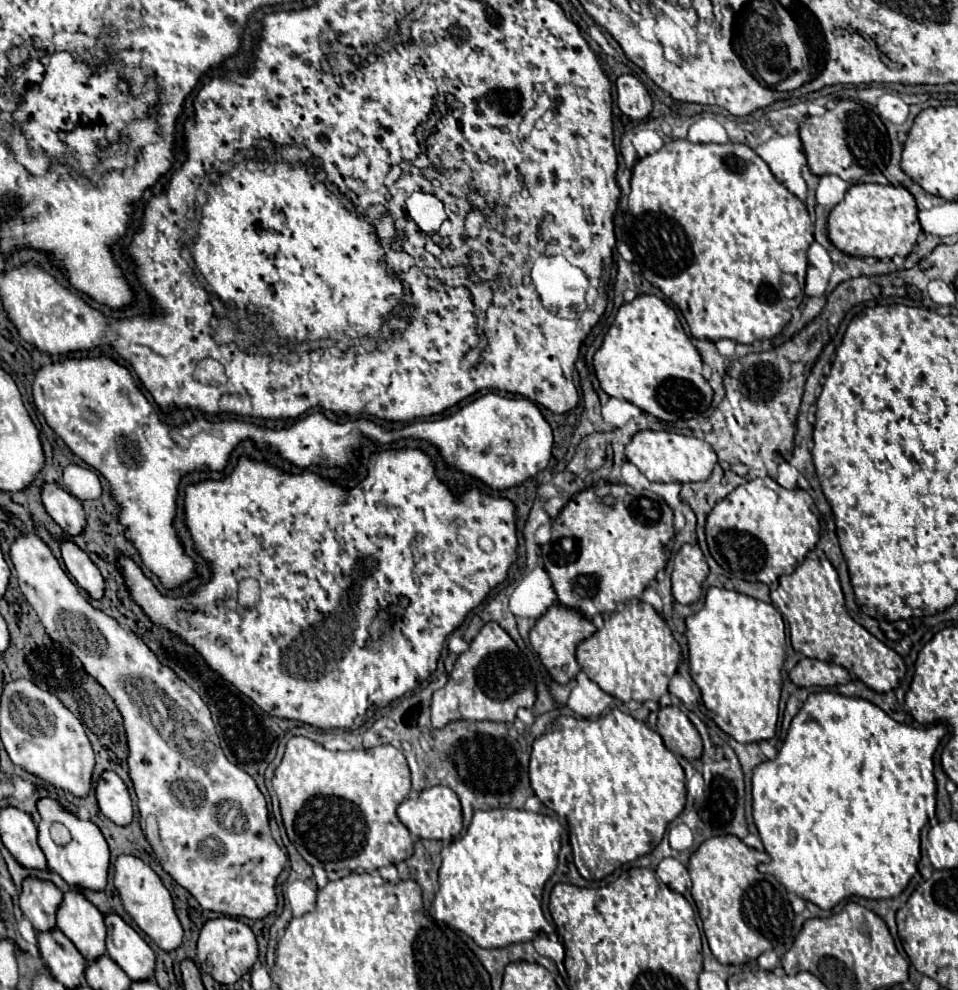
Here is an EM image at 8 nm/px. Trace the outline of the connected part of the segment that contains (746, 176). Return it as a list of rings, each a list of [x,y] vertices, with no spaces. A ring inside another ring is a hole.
[[[672,139],[666,143],[660,151],[640,159],[634,169],[632,169],[632,191],[630,191],[630,207],[628,213],[632,217],[632,227],[628,229],[626,243],[634,255],[634,263],[640,267],[640,273],[656,285],[670,301],[678,305],[682,315],[686,317],[690,325],[690,333],[696,339],[708,339],[708,341],[718,341],[718,339],[732,339],[736,343],[752,343],[756,339],[768,339],[778,335],[784,325],[792,319],[792,309],[796,309],[802,301],[802,297],[786,299],[780,291],[780,275],[782,273],[792,273],[798,277],[800,283],[806,279],[808,271],[808,257],[806,251],[810,243],[814,242],[813,223],[810,219],[806,203],[802,203],[796,195],[792,195],[784,185],[780,185],[774,177],[772,171],[768,169],[766,161],[756,155],[750,147],[742,143],[724,143],[724,145],[694,145],[688,139]]]

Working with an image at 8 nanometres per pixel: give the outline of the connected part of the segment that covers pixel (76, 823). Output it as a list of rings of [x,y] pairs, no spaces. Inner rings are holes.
[[[42,797],[36,803],[36,817],[38,817],[38,845],[46,855],[48,867],[52,871],[56,871],[68,885],[72,887],[84,887],[84,889],[94,889],[100,891],[106,887],[106,879],[108,879],[108,843],[100,831],[100,827],[92,821],[80,819],[78,815],[74,815],[72,811],[64,809],[54,797]],[[54,821],[60,821],[68,827],[70,831],[70,843],[66,845],[58,845],[52,837],[50,837],[50,825]]]

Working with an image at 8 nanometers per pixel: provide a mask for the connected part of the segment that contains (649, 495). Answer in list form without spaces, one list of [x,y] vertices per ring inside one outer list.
[[[600,483],[600,485],[588,487],[588,489],[580,491],[580,493],[576,493],[576,495],[566,503],[566,507],[560,511],[560,515],[556,517],[556,521],[552,523],[552,539],[550,539],[550,543],[542,545],[544,569],[548,571],[548,575],[550,575],[550,579],[552,579],[554,591],[556,591],[556,595],[558,595],[558,603],[562,603],[562,605],[566,605],[566,607],[576,607],[576,609],[580,609],[580,611],[584,613],[584,617],[592,619],[596,613],[610,613],[610,611],[614,611],[620,603],[630,601],[630,599],[634,599],[634,597],[640,597],[640,593],[656,579],[656,573],[658,573],[660,569],[664,569],[664,565],[666,565],[666,561],[668,561],[668,543],[672,541],[674,535],[676,535],[676,529],[674,529],[674,511],[672,511],[672,507],[670,507],[660,495],[656,495],[656,493],[652,493],[652,491],[646,491],[646,489],[638,491],[638,489],[634,489],[634,487],[630,487],[630,485],[622,485],[622,483],[618,483],[618,485],[614,485],[614,483]]]

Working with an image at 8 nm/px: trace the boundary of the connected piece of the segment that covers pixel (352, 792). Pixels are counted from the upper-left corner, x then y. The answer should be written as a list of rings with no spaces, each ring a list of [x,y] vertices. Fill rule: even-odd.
[[[294,736],[286,745],[282,763],[274,771],[272,785],[280,799],[286,833],[310,865],[322,865],[326,871],[354,871],[360,867],[370,871],[406,861],[414,853],[410,831],[396,815],[398,805],[410,793],[410,769],[404,753],[392,745],[378,745],[360,751],[330,751],[308,737]],[[340,841],[376,841],[376,845],[366,845],[362,849],[342,849]]]

